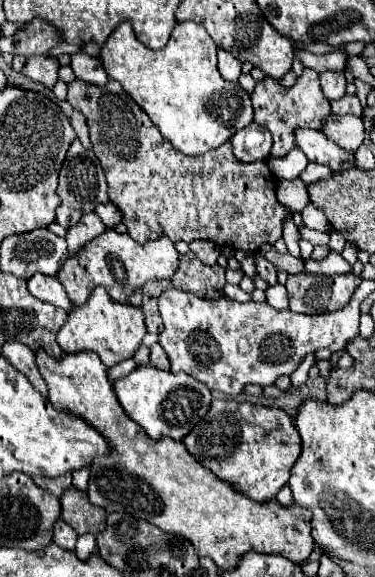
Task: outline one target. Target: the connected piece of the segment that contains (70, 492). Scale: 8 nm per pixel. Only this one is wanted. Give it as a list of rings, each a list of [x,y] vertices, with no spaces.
[[[71,485],[61,495],[61,507],[63,507],[63,519],[79,533],[93,533],[99,535],[105,529],[107,511],[89,503],[89,497],[85,491],[79,491],[75,485]]]

